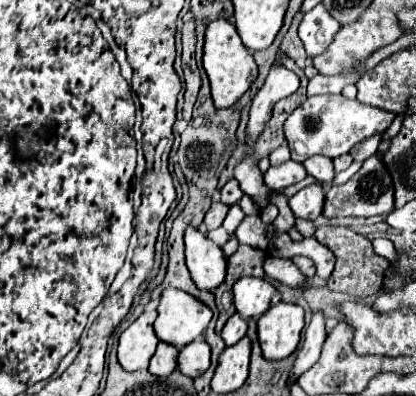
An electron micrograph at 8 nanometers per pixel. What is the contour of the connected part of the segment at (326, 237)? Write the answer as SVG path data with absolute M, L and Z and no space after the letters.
M319 225L315 231L315 239L329 247L337 259L335 269L331 273L331 277L327 279L327 287L331 291L339 291L339 293L347 293L353 297L369 297L369 295L377 295L381 291L383 285L383 275L389 267L389 261L379 257L373 251L373 245L367 237L351 231L349 227L331 227L331 225Z

